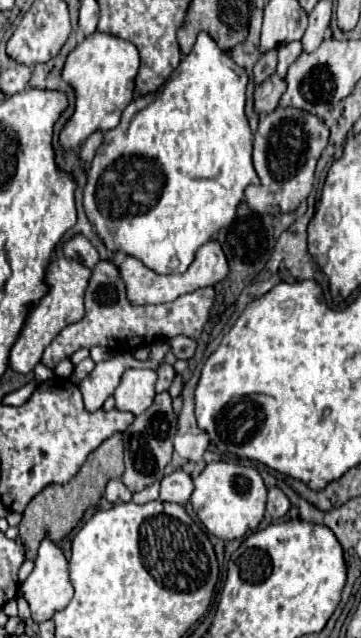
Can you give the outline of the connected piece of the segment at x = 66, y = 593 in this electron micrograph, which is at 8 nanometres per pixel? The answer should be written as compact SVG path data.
M45 538L41 542L39 554L35 558L35 568L29 574L29 578L21 584L21 590L23 590L25 600L29 602L31 618L35 622L43 622L43 620L53 618L55 610L65 608L69 604L69 600L73 598L73 586L71 586L71 580L69 580L69 564L67 564L67 558L65 558L63 550L51 538Z

